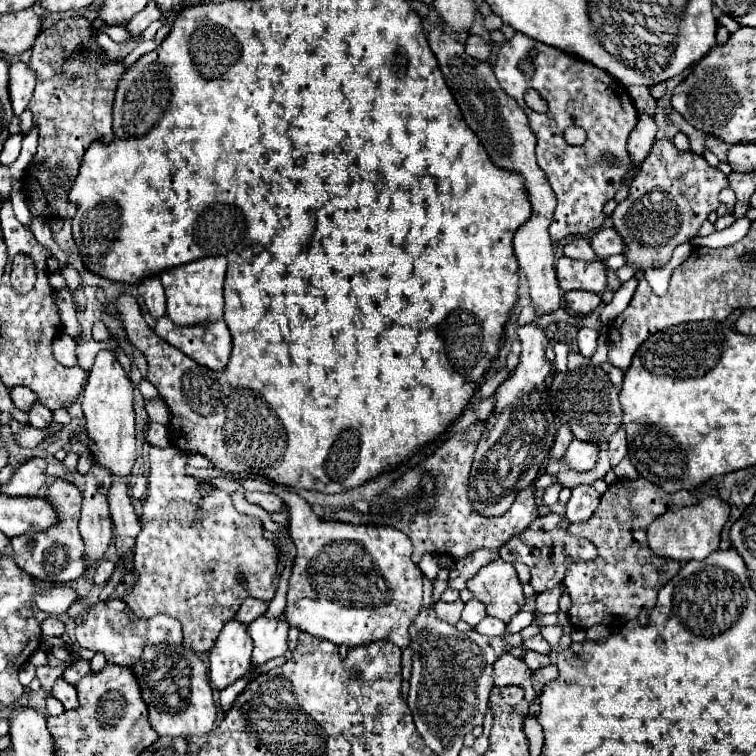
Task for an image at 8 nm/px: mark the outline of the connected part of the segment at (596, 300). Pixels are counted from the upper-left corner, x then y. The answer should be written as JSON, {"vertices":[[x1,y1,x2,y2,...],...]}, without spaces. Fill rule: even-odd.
{"vertices":[[567,291,565,295,565,303,577,313,577,315,587,315,591,313,599,303,601,303,601,295,595,293,587,293,587,291]]}

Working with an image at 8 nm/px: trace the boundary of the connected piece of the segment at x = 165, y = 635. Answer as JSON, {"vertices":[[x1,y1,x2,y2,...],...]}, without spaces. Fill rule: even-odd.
{"vertices":[[107,599,91,605,85,621,77,627,77,643,85,649,101,651,105,653,109,663,117,665,127,665,131,667,139,657,143,655,143,649,147,645,157,645,157,643,175,643,179,645,181,639,181,625,179,621,167,617,167,615,157,615,151,619,139,619,131,609,127,609,127,603,121,599]]}

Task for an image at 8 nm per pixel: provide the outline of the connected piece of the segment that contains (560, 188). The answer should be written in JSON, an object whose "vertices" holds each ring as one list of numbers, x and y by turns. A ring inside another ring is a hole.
{"vertices":[[515,33,509,43,503,43,497,61,495,61,495,77,503,91,507,91,511,97,517,99,517,103,525,109,531,121,531,129,537,135,537,163,545,171,551,189,557,195,557,207,555,207,555,217,549,227,549,235,553,241,561,241,569,235,585,235,593,229,599,229,603,223,603,205,615,197,619,187,625,183,625,177,629,177,635,171,635,165,631,165,631,157,627,153,627,137,633,131,633,101,627,97,623,91,623,85,611,77,607,71,571,55,563,53,561,49,555,49,551,45,543,45,541,41,535,41,523,33],[529,49,537,49,537,55,531,59,533,63,533,75,527,77,521,67,519,67,519,55,529,55],[535,89,547,103,549,109,547,113,537,113,531,111,525,103,525,91],[567,127,583,127,587,133,587,141,583,145,569,145,565,141,565,129]]}

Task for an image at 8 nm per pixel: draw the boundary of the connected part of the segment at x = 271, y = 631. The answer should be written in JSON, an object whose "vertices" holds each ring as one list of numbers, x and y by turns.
{"vertices":[[285,613,279,617,271,617,271,619,261,615,247,629,249,629,249,635,251,635,253,645,255,645,253,657,251,657,251,661,255,665,261,665,273,657,287,653,289,625,285,619]]}

